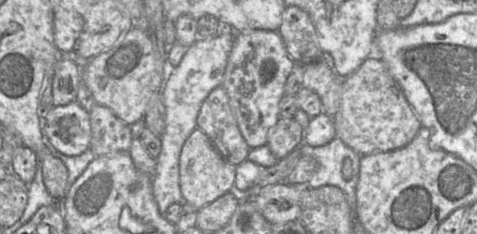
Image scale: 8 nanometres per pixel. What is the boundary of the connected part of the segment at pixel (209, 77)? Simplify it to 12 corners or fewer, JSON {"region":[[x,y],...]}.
{"region":[[236,33],[197,38],[169,68],[165,130],[152,177],[164,216],[187,203],[182,147],[222,84]]}

